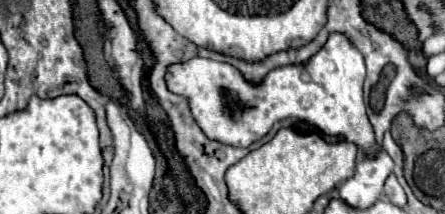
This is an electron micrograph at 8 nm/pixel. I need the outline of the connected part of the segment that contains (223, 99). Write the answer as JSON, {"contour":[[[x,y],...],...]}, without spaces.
{"contour":[[[339,32],[329,34],[325,46],[321,46],[321,50],[307,62],[273,68],[259,84],[245,80],[245,76],[231,64],[201,56],[171,64],[165,72],[169,92],[187,100],[191,116],[201,132],[205,132],[209,140],[235,148],[247,148],[261,140],[283,116],[309,122],[324,135],[340,137],[351,134],[349,142],[367,152],[377,150],[379,146],[375,144],[373,128],[365,114],[363,82],[365,60],[349,38]]]}

